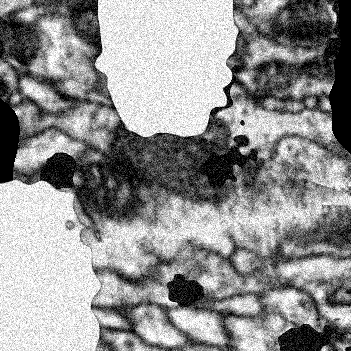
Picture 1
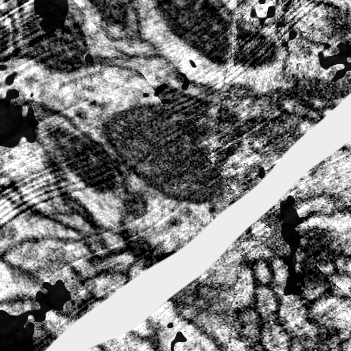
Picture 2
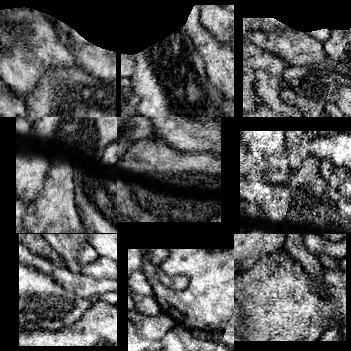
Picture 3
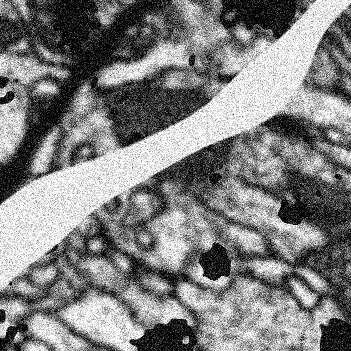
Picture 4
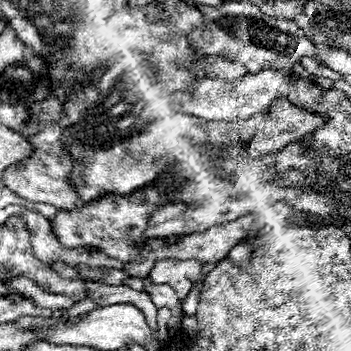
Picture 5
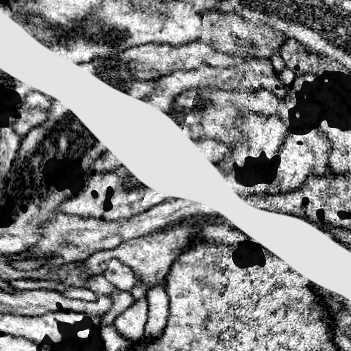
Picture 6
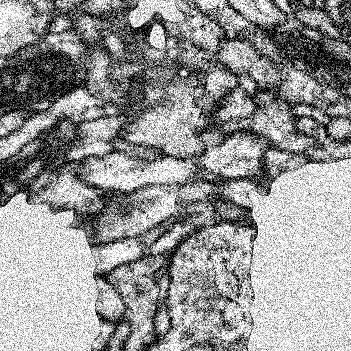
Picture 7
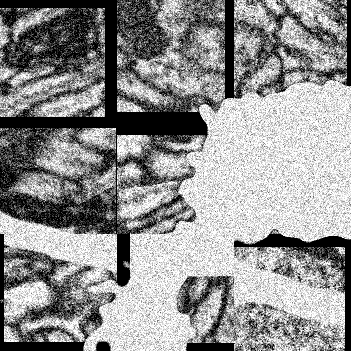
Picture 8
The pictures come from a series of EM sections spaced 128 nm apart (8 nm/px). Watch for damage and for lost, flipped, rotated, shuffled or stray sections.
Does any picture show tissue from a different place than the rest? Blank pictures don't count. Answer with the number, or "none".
none

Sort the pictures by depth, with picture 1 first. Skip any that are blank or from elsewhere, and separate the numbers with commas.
1, 2, 3, 4, 5, 6, 7, 8

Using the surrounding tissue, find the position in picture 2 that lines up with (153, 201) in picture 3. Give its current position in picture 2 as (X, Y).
(149, 161)

